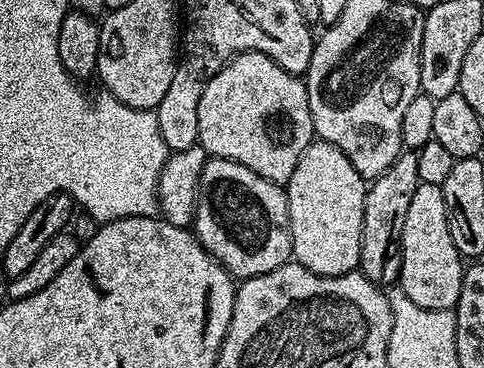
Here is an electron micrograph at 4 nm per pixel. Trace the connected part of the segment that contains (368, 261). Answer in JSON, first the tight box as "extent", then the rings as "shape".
{"extent":[360,151,420,287],"shape":[[[403,151],[384,171],[384,175],[369,182],[364,199],[364,219],[362,220],[362,246],[360,247],[360,271],[372,284],[390,287],[402,276],[402,232],[404,219],[416,187],[420,183],[420,171],[416,171],[417,152]]]}

